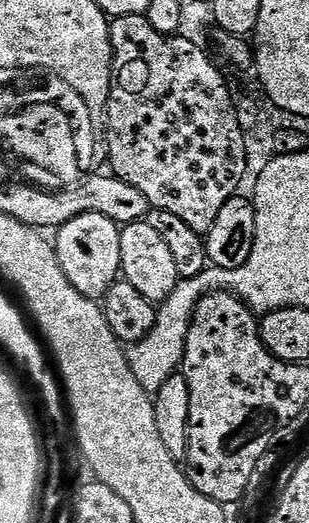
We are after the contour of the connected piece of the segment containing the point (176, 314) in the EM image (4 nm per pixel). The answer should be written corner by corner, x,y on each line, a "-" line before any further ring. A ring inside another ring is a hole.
202,274
190,280
178,279
175,290
171,290
169,297
157,309
155,326
151,326
151,334
147,334
147,338
139,342
128,345
127,355
131,374
135,374
139,386
143,386
145,392
158,392
160,387
182,367
193,312
197,308
197,303
211,291
207,277
208,275

